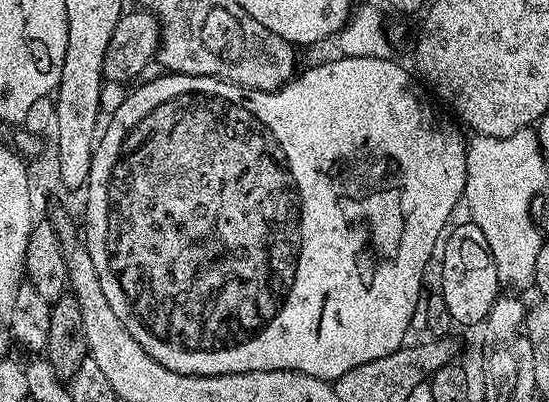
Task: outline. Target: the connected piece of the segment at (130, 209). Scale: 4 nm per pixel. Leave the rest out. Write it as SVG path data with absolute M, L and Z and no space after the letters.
M337 56L334 62L302 69L278 90L252 90L221 78L166 72L159 80L126 93L119 112L108 119L109 127L100 131L93 151L83 241L89 249L91 264L95 264L99 288L103 288L107 304L111 304L123 328L135 336L147 356L159 360L171 372L184 374L223 376L235 372L294 370L332 383L343 372L405 345L405 333L415 308L423 301L421 277L429 261L432 258L434 261L453 209L465 196L467 138L443 115L437 114L413 83L412 76L393 61L392 57Z

